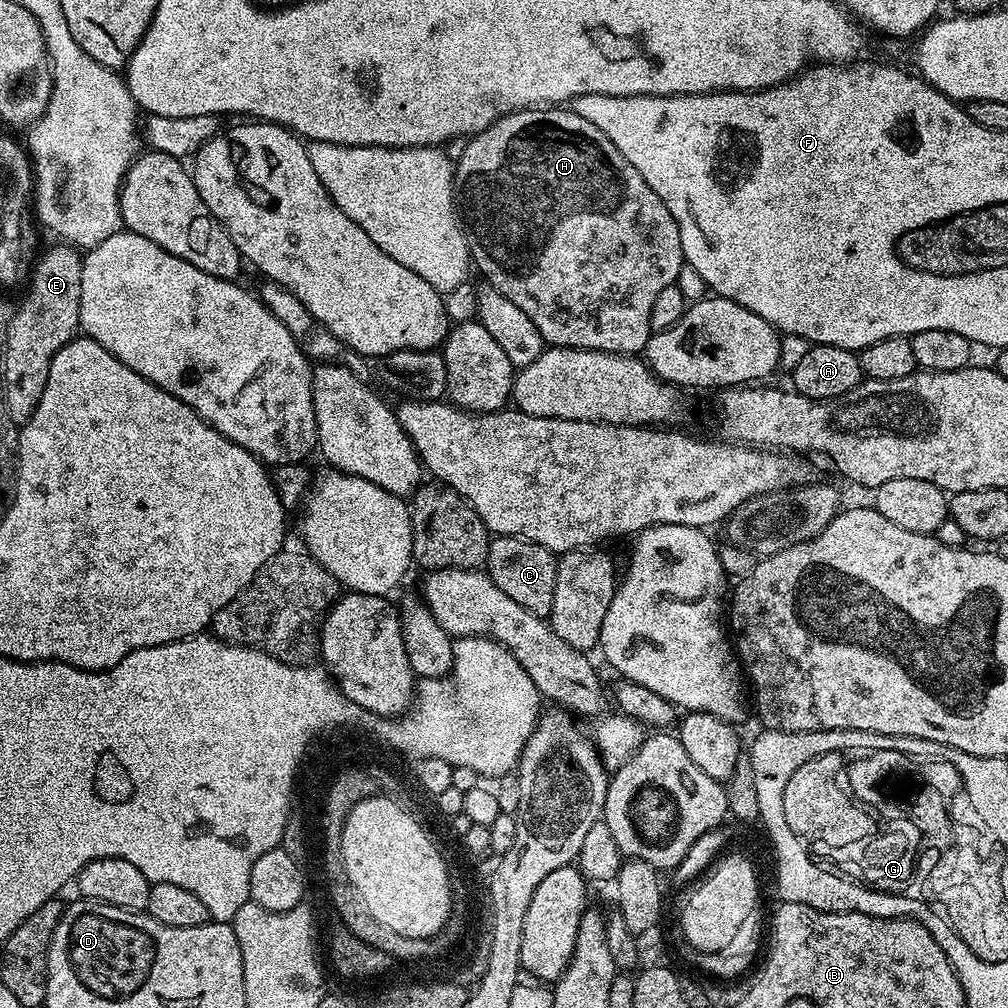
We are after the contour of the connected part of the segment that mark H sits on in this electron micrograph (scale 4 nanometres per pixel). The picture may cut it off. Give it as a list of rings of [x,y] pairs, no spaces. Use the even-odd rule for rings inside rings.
[[[541,106],[522,112],[511,112],[498,118],[486,130],[467,141],[468,144],[454,160],[452,178],[452,194],[456,198],[456,210],[460,217],[464,237],[468,239],[468,254],[471,263],[489,280],[491,291],[502,294],[538,326],[538,334],[542,334],[545,345],[553,348],[581,348],[582,350],[598,350],[613,352],[619,356],[631,356],[643,353],[648,339],[652,337],[650,326],[650,310],[654,307],[654,298],[666,286],[675,284],[678,274],[684,265],[682,238],[678,234],[678,222],[674,222],[674,214],[666,210],[666,202],[646,186],[646,178],[622,158],[618,146],[594,126],[594,122],[586,122],[578,113],[564,106]]]

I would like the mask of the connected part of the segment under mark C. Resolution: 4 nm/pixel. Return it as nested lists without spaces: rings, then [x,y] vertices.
[[[496,536],[488,545],[486,571],[502,594],[510,594],[510,598],[514,598],[518,606],[526,606],[530,614],[548,618],[554,606],[556,561],[557,557],[549,548],[524,540],[521,536]]]

